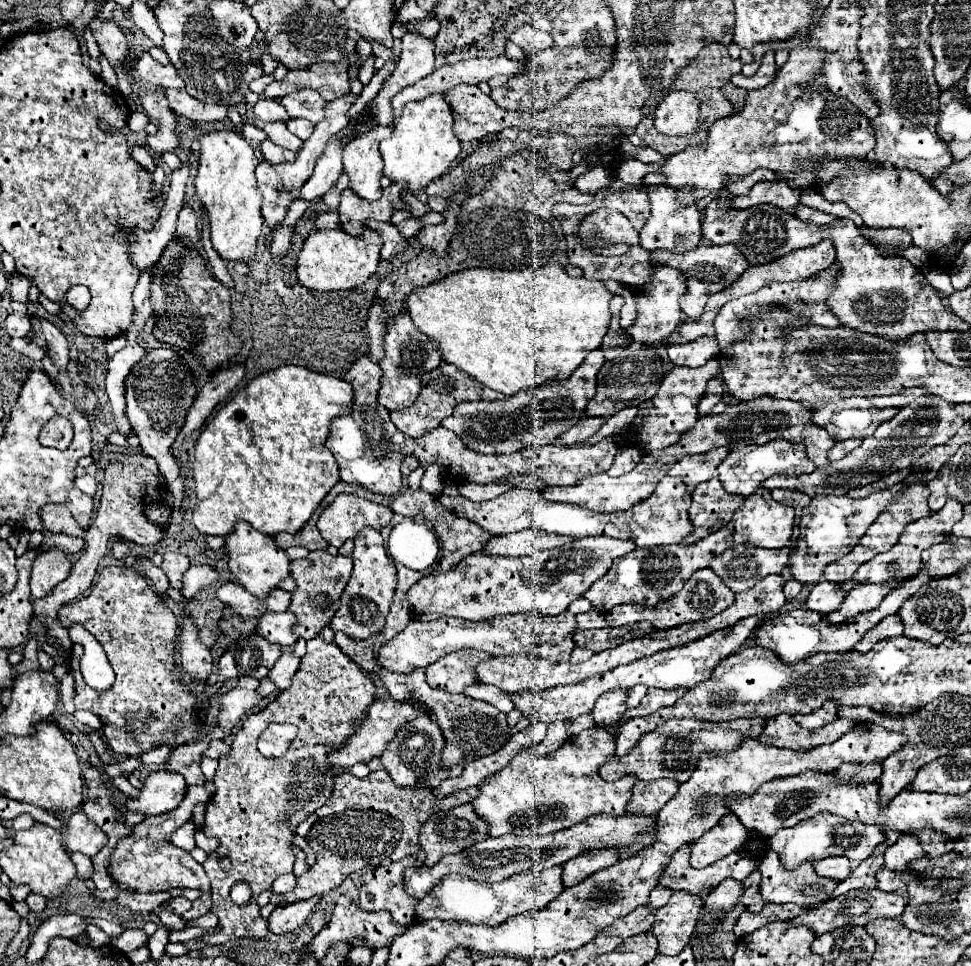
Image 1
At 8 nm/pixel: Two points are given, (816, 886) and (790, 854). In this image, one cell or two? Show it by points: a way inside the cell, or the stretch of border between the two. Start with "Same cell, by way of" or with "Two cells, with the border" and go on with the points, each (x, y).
Two cells, with the border (769, 850), (776, 851), (779, 854), (781, 863), (790, 870), (806, 862), (814, 864)

